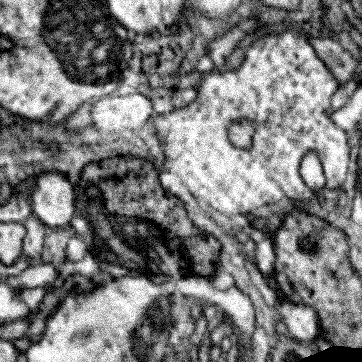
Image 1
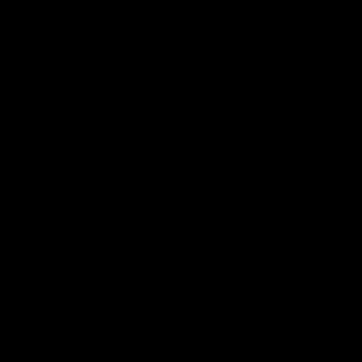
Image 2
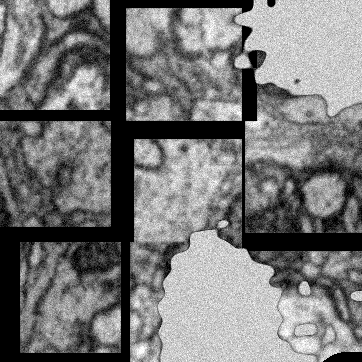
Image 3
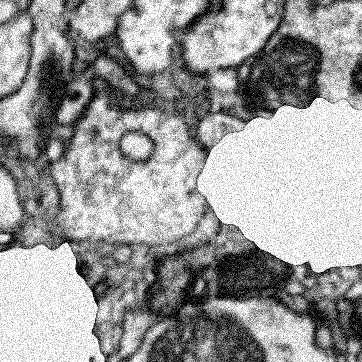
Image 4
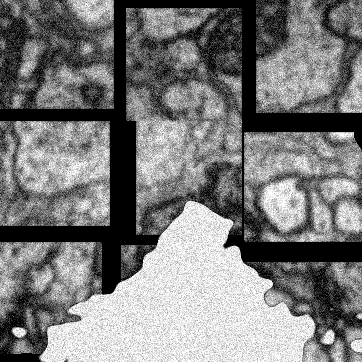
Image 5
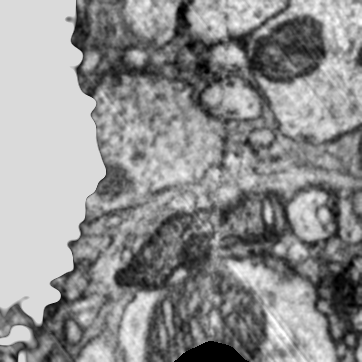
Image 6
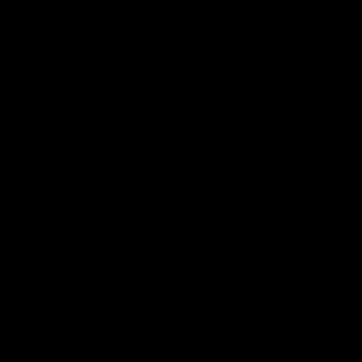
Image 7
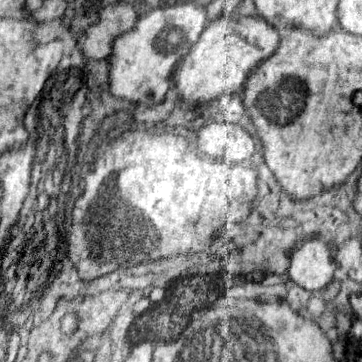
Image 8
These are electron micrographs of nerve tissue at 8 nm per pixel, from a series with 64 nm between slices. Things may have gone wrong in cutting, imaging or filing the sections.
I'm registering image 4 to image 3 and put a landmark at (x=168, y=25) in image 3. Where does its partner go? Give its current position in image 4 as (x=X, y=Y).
(x=180, y=36)

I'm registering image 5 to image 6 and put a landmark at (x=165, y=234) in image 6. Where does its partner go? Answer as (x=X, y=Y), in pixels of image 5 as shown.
(x=150, y=227)

